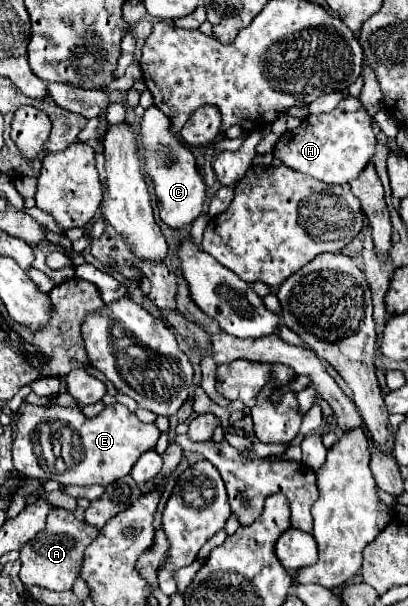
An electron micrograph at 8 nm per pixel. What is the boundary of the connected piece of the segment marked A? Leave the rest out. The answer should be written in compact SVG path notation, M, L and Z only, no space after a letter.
M52 508L48 514L48 522L44 532L36 536L36 540L26 542L20 550L20 560L22 560L22 570L20 570L20 580L26 586L42 586L48 590L70 590L72 584L78 578L78 570L82 566L82 554L86 546L98 536L98 528L88 526L86 522L78 522L72 512L64 508Z

